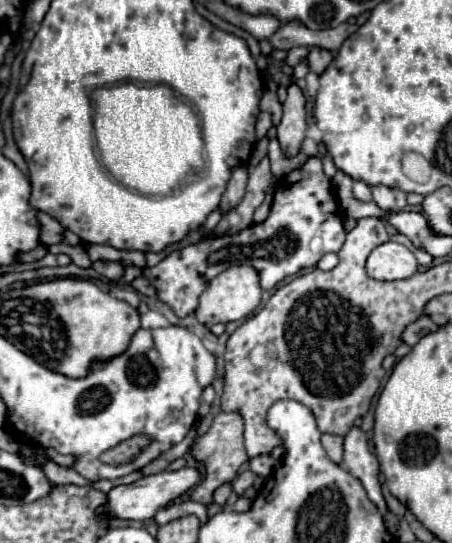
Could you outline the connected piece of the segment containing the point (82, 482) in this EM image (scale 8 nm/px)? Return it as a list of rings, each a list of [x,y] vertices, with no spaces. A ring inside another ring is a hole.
[[[48,460],[44,466],[40,466],[42,472],[48,476],[48,480],[52,484],[78,484],[78,486],[88,486],[90,482],[86,478],[82,478],[76,470],[72,468],[64,468],[64,466],[58,466],[56,462]]]

